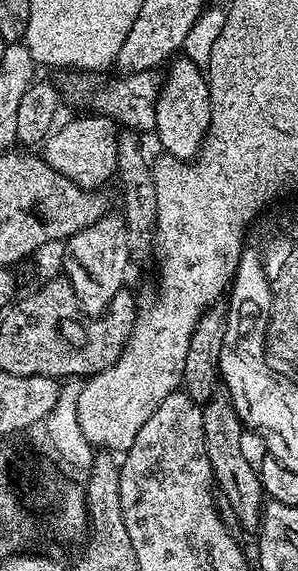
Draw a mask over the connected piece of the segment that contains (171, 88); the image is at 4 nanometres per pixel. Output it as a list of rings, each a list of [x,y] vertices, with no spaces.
[[[185,55],[177,56],[167,69],[168,74],[163,74],[162,88],[159,90],[156,103],[154,133],[155,136],[160,136],[160,145],[164,148],[161,150],[167,156],[176,157],[180,161],[191,161],[200,152],[204,136],[208,134],[212,122],[212,102],[208,100],[208,78],[205,70]]]

